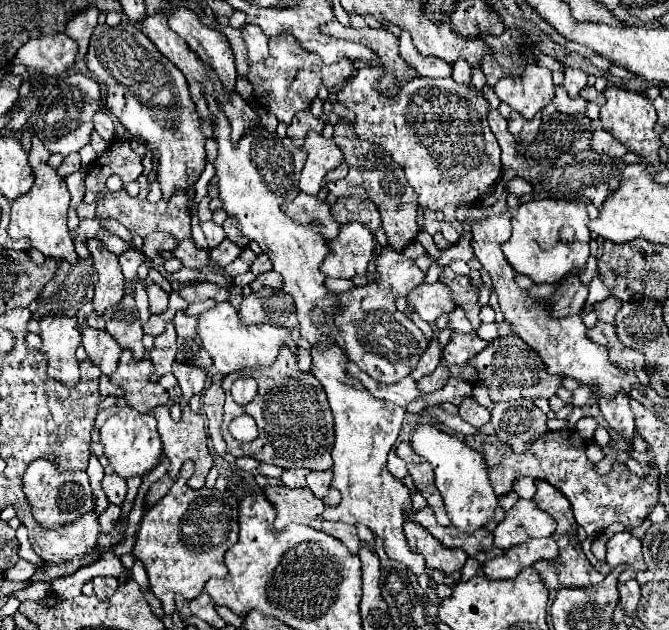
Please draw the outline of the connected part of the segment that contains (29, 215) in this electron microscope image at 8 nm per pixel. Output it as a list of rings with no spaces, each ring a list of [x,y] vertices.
[[[33,136],[31,152],[29,152],[29,164],[31,164],[33,174],[35,174],[35,184],[27,194],[13,200],[9,236],[13,240],[29,238],[33,248],[43,252],[45,256],[75,262],[77,254],[73,250],[73,240],[71,240],[69,230],[67,230],[67,210],[69,210],[71,196],[69,196],[65,180],[47,164],[49,156],[51,156],[51,152],[47,152],[43,142],[37,136]]]

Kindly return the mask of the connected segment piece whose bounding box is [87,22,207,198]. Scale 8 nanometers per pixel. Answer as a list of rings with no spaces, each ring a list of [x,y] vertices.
[[[125,22],[95,28],[89,44],[87,68],[105,90],[105,106],[133,136],[145,138],[151,150],[159,154],[157,176],[163,198],[195,182],[207,160],[205,136],[201,134],[199,114],[195,112],[181,70],[173,66],[141,30]]]

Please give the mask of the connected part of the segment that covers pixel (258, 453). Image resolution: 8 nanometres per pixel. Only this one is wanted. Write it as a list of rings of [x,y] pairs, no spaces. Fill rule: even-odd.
[[[287,346],[281,348],[279,358],[269,368],[255,368],[249,370],[249,376],[257,380],[259,392],[247,404],[239,406],[231,396],[231,384],[243,372],[235,372],[223,378],[223,390],[227,394],[225,400],[225,414],[223,414],[223,438],[227,442],[227,450],[233,456],[253,456],[257,460],[275,464],[283,470],[287,468],[307,468],[307,470],[329,470],[331,468],[331,448],[333,448],[333,416],[327,404],[327,396],[323,386],[311,376],[297,368],[297,354],[291,352]],[[241,414],[249,414],[257,420],[259,436],[251,444],[241,444],[231,438],[227,424]]]

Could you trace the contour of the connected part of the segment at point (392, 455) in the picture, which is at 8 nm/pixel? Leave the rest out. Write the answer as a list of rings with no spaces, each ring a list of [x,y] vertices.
[[[395,448],[389,452],[387,468],[389,468],[389,472],[391,472],[395,478],[405,478],[405,476],[407,476],[407,464],[403,464],[403,460],[399,460]]]

